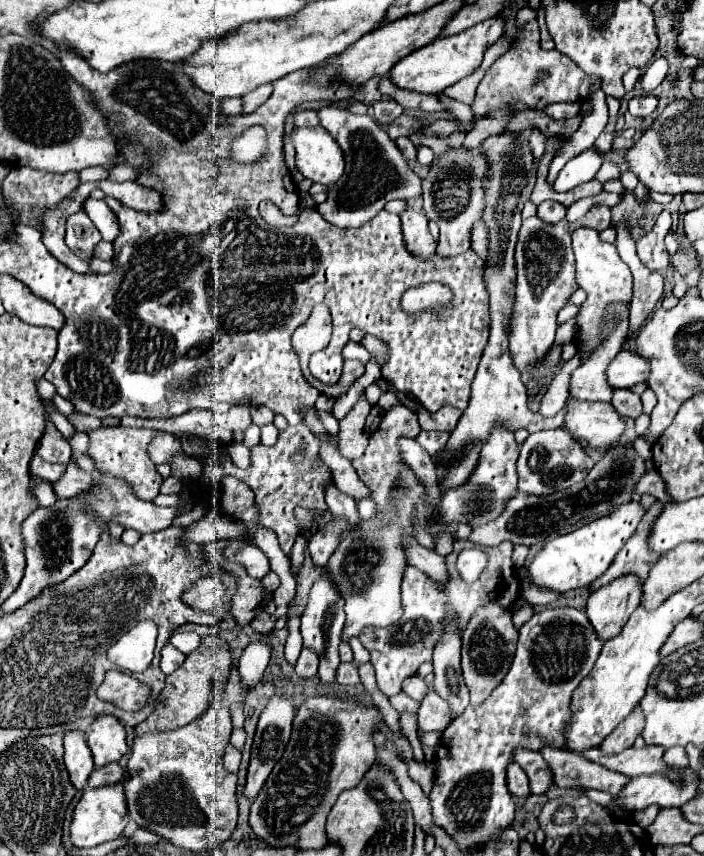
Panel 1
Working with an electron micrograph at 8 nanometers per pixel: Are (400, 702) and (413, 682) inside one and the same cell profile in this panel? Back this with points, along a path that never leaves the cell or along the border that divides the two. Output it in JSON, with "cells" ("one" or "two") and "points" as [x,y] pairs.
{"cells":"two","points":[[402,691],[405,692],[407,696],[410,696],[413,700],[419,701],[421,703]]}

